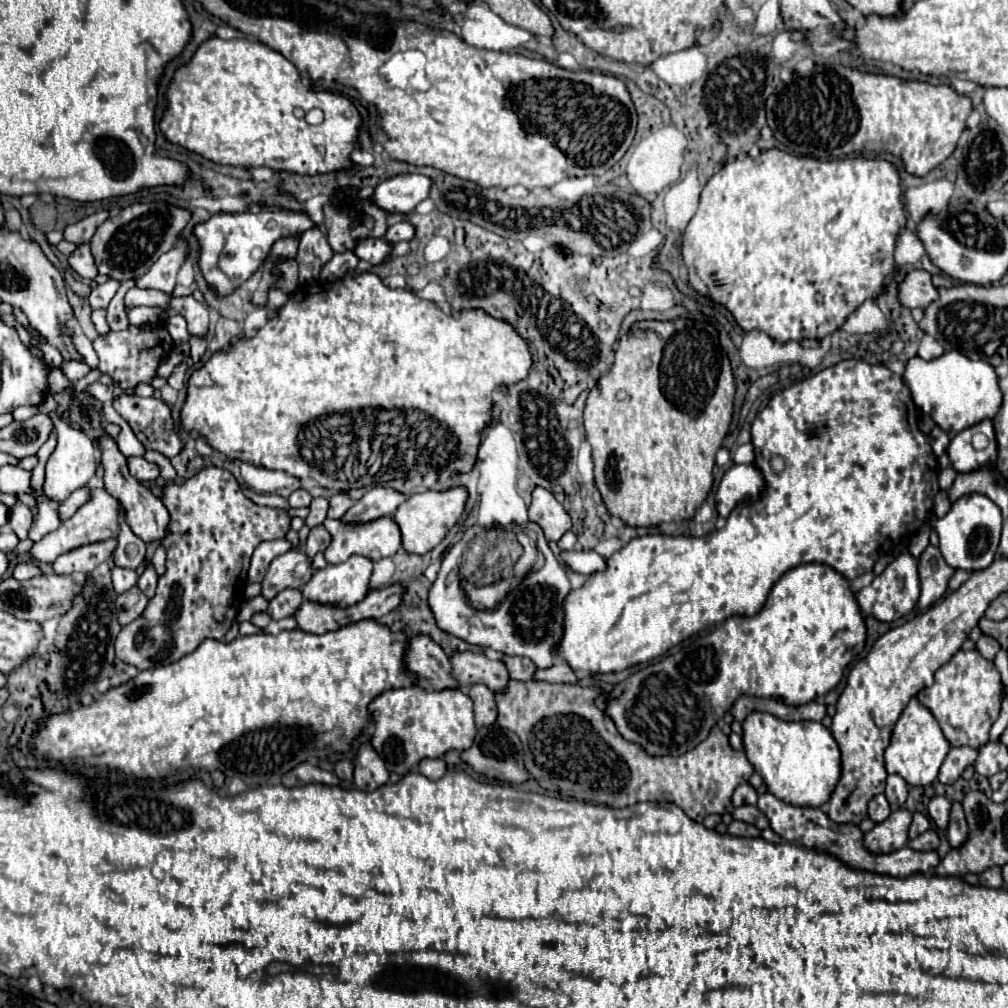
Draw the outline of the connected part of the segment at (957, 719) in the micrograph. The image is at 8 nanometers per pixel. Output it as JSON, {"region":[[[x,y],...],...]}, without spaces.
{"region":[[[957,651],[951,661],[935,673],[935,683],[929,689],[921,689],[917,699],[935,715],[945,739],[951,747],[973,747],[977,749],[989,739],[989,729],[995,723],[1001,707],[1001,677],[993,661],[973,651]]]}

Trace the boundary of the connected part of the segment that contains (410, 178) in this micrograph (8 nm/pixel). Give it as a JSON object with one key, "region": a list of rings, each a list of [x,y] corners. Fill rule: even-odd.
{"region":[[[405,173],[405,175],[395,175],[395,177],[379,183],[373,193],[373,201],[377,203],[377,207],[381,207],[389,213],[407,215],[423,199],[429,197],[429,191],[431,191],[429,177]]]}

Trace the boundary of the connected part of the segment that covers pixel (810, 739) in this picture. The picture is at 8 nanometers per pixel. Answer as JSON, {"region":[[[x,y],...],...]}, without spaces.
{"region":[[[753,711],[753,715],[747,715],[743,721],[743,745],[747,759],[777,799],[803,807],[821,807],[831,799],[841,777],[841,755],[831,731],[821,723],[789,723],[769,713]]]}

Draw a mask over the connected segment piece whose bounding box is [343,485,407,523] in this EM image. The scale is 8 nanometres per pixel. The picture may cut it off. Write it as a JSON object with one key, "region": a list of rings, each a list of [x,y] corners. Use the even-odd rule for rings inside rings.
{"region":[[[377,485],[371,491],[367,491],[359,501],[355,501],[355,505],[343,515],[343,519],[349,523],[367,523],[385,515],[393,515],[405,499],[405,493]]]}

